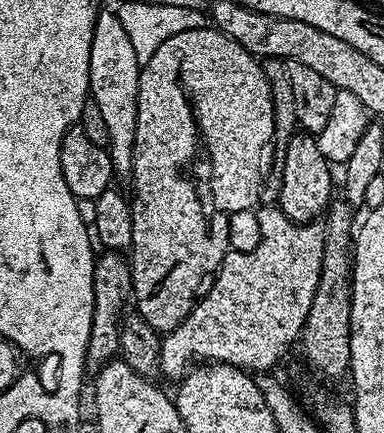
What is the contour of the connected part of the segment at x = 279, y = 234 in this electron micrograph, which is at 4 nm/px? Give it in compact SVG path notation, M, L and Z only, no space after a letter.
M262 206L257 212L258 232L262 235L258 245L251 252L227 252L209 290L188 314L188 318L184 318L180 326L162 336L160 372L163 377L182 378L191 366L199 362L230 364L232 367L245 369L250 374L269 373L273 364L283 359L287 345L295 343L301 337L312 298L316 298L316 286L320 282L320 270L324 262L326 234L323 225L318 222L292 222L277 206Z

